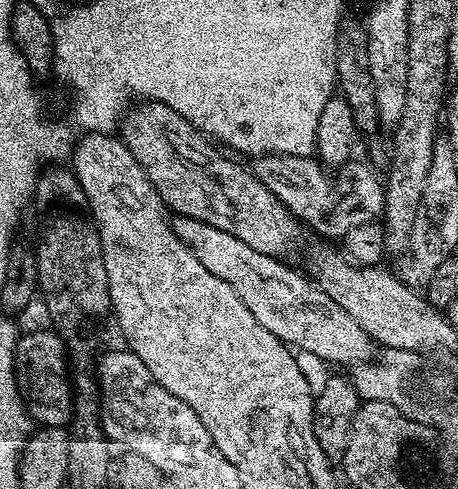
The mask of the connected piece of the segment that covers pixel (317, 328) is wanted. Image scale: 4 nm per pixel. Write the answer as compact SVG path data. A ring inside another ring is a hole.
M176 216L171 219L171 223L178 240L182 240L182 244L186 244L186 248L190 248L190 252L194 252L199 262L209 272L214 272L218 280L226 280L226 284L230 284L230 288L238 292L238 300L242 300L242 304L250 308L254 320L258 320L258 324L262 324L266 332L270 332L285 346L295 348L297 351L305 350L306 353L313 354L324 362L337 362L340 366L346 366L350 362L359 364L373 357L372 337L365 332L362 324L358 324L358 320L354 320L354 316L350 316L346 308L338 308L338 304L334 304L334 300L330 300L330 296L326 296L324 289L312 278L310 280L306 275L291 270L287 261L263 255L262 252L250 248L249 244L238 240L237 236L232 236L229 232L222 231L221 228L204 223L202 220Z

